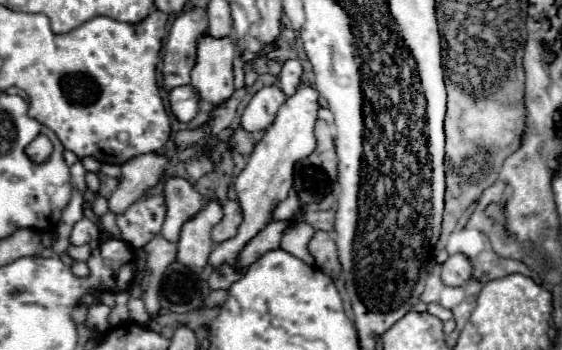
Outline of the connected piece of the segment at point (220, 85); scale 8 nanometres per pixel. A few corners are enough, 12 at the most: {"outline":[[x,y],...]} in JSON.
{"outline":[[201,37],[191,87],[223,105],[235,91],[233,37]]}

